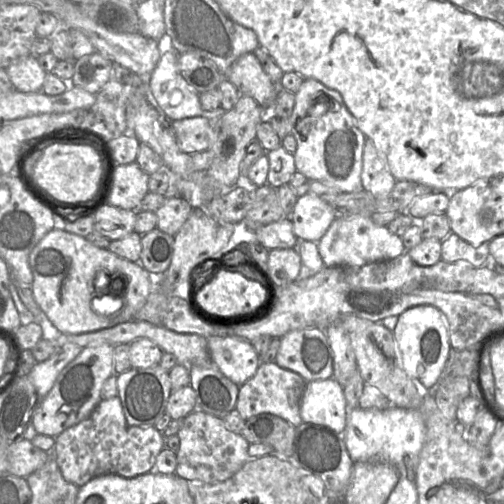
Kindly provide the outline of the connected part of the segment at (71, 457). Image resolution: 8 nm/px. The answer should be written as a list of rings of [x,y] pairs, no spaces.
[[[117,395],[102,399],[88,418],[59,434],[51,453],[56,458],[64,479],[81,487],[101,475],[134,478],[154,471],[156,457],[163,449],[163,433],[154,426],[130,425]]]

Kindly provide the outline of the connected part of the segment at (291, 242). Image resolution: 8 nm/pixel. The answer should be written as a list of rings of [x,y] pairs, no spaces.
[[[284,217],[277,222],[255,229],[254,239],[269,251],[273,249],[297,248],[299,244],[289,217]]]

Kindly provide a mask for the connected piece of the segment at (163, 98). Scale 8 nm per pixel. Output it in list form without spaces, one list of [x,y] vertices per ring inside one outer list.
[[[164,35],[157,42],[162,54],[149,79],[149,89],[155,100],[155,105],[171,121],[192,117],[205,117],[212,121],[218,120],[226,111],[221,107],[210,111],[202,109],[199,94],[185,81],[179,72],[177,65],[179,53],[170,45],[170,38]]]

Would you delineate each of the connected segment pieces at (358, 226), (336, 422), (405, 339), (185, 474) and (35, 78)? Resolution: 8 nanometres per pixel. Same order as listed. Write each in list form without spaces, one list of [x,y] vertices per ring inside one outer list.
[[[368,214],[338,215],[317,246],[325,267],[360,267],[371,262],[391,260],[405,252],[401,237],[391,233],[387,226],[374,224]]]
[[[334,377],[307,382],[300,401],[304,423],[325,426],[336,433],[346,427],[346,398],[343,385]]]
[[[429,304],[410,307],[398,316],[398,322],[392,332],[403,369],[423,389],[434,389],[442,378],[452,351],[444,314]]]
[[[193,411],[183,420],[177,433],[180,446],[176,453],[175,474],[186,480],[219,483],[233,476],[248,460],[249,442],[228,430],[223,419],[203,411]]]
[[[33,55],[15,61],[6,69],[6,72],[14,89],[24,93],[42,91],[47,75],[37,57]]]

